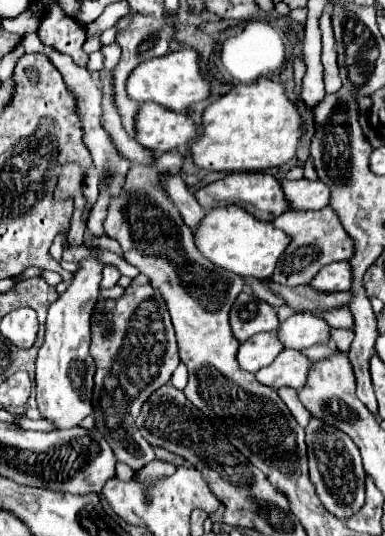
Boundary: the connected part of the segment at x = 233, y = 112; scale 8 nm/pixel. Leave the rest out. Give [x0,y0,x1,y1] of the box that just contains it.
[192,79,306,171]

